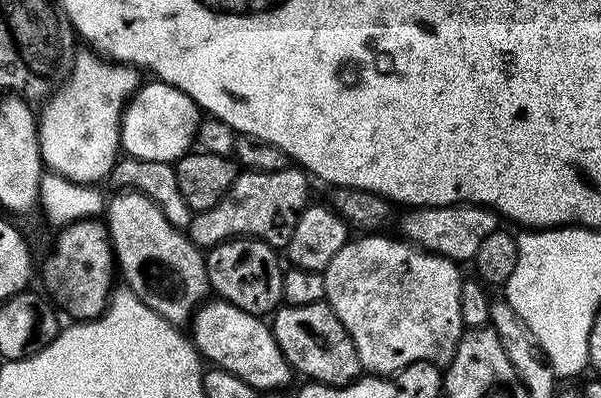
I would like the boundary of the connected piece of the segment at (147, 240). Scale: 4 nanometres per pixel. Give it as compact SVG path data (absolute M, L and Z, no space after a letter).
M123 189L115 193L112 199L110 196L105 203L105 224L118 274L123 274L123 279L127 282L126 290L149 305L158 315L165 317L165 321L176 325L186 324L211 291L204 252L180 228L169 225L165 213L161 213L161 209L157 209L157 205L140 191Z

